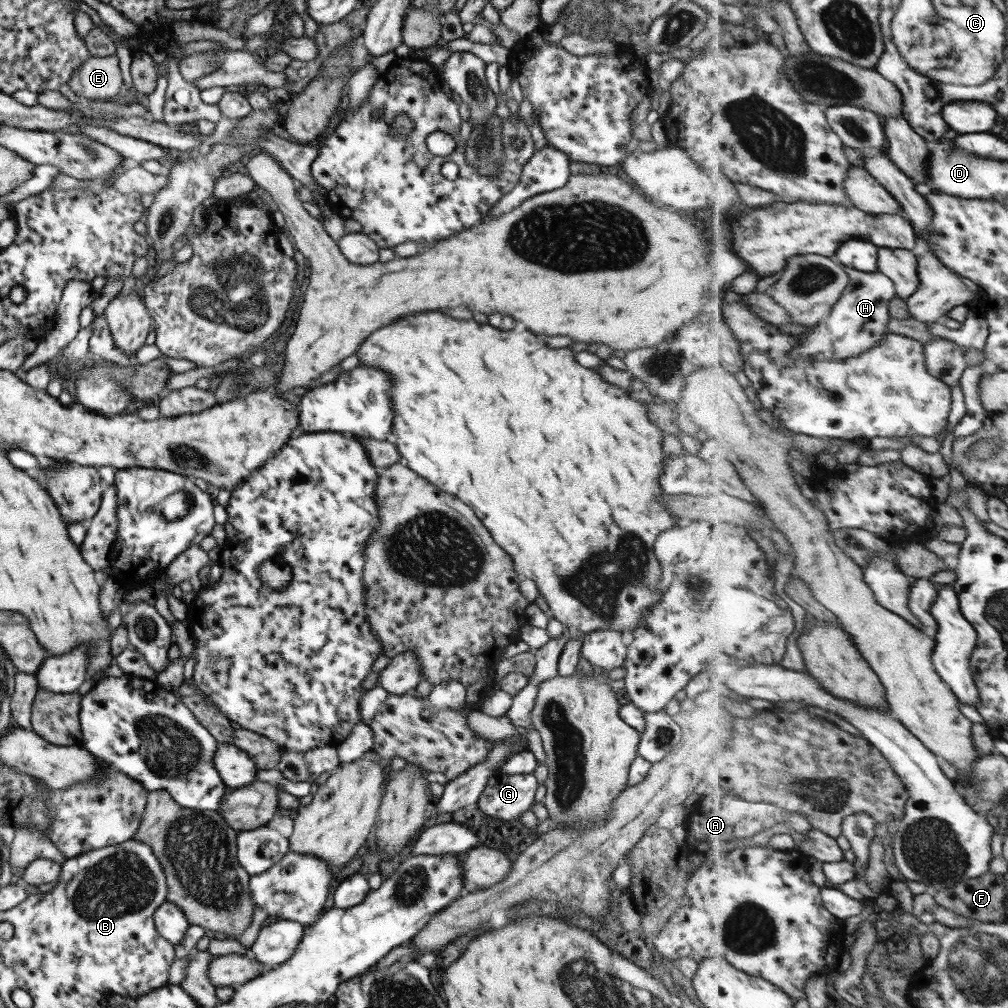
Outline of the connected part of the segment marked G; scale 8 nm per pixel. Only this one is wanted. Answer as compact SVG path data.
M498 771L487 780L475 803L486 816L511 821L535 805L537 786L533 773L503 774Z

